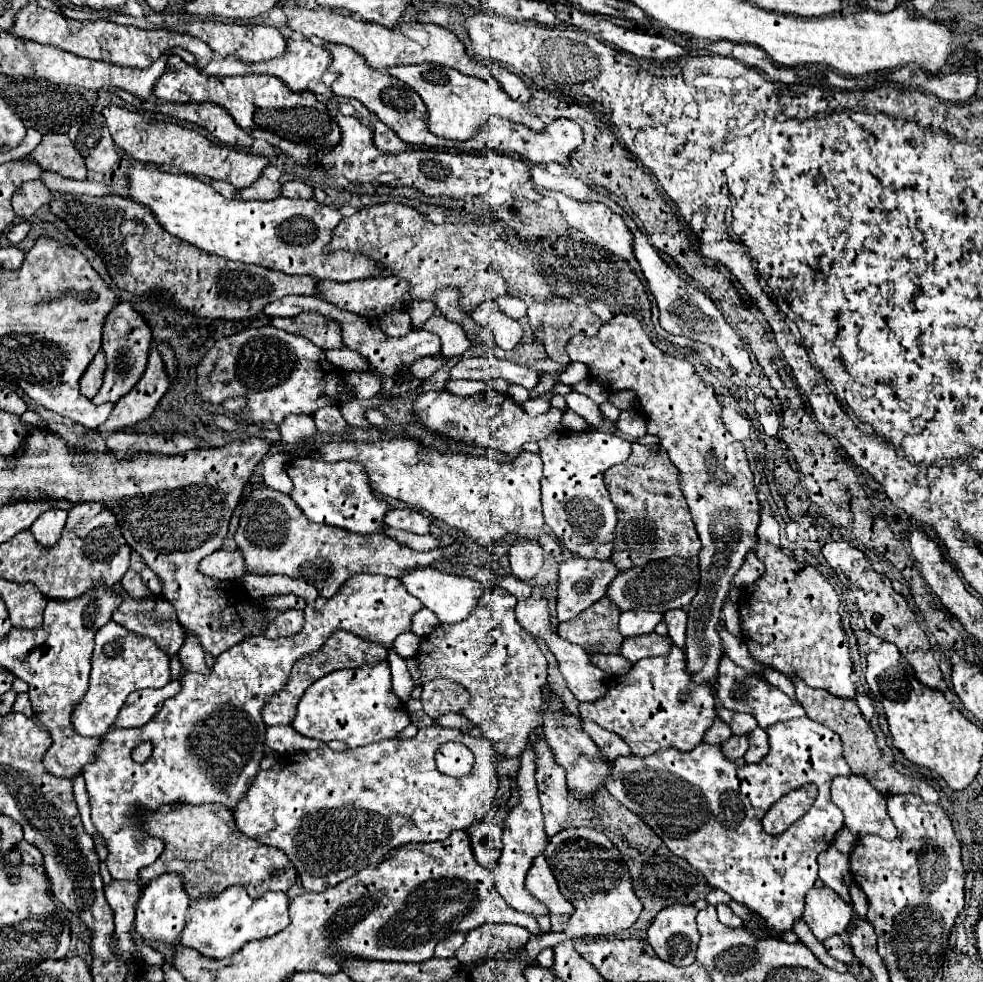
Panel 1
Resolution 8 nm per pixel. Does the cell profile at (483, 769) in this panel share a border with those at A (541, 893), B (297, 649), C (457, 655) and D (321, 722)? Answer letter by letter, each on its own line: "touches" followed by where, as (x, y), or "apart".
A: apart
B: touches (247, 790)
C: touches (491, 746)
D: touches (372, 742)

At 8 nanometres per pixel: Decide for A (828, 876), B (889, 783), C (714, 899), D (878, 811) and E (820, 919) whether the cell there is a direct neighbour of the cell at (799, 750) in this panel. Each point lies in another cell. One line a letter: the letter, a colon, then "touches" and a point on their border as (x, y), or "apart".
A: touches (817, 861)
B: touches (836, 735)
C: touches (724, 892)
D: touches (833, 801)
E: touches (804, 900)

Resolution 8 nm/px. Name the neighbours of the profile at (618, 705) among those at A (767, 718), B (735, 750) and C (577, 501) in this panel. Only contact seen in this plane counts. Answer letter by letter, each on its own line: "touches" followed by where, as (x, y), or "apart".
A: touches (716, 696)
B: apart
C: apart

